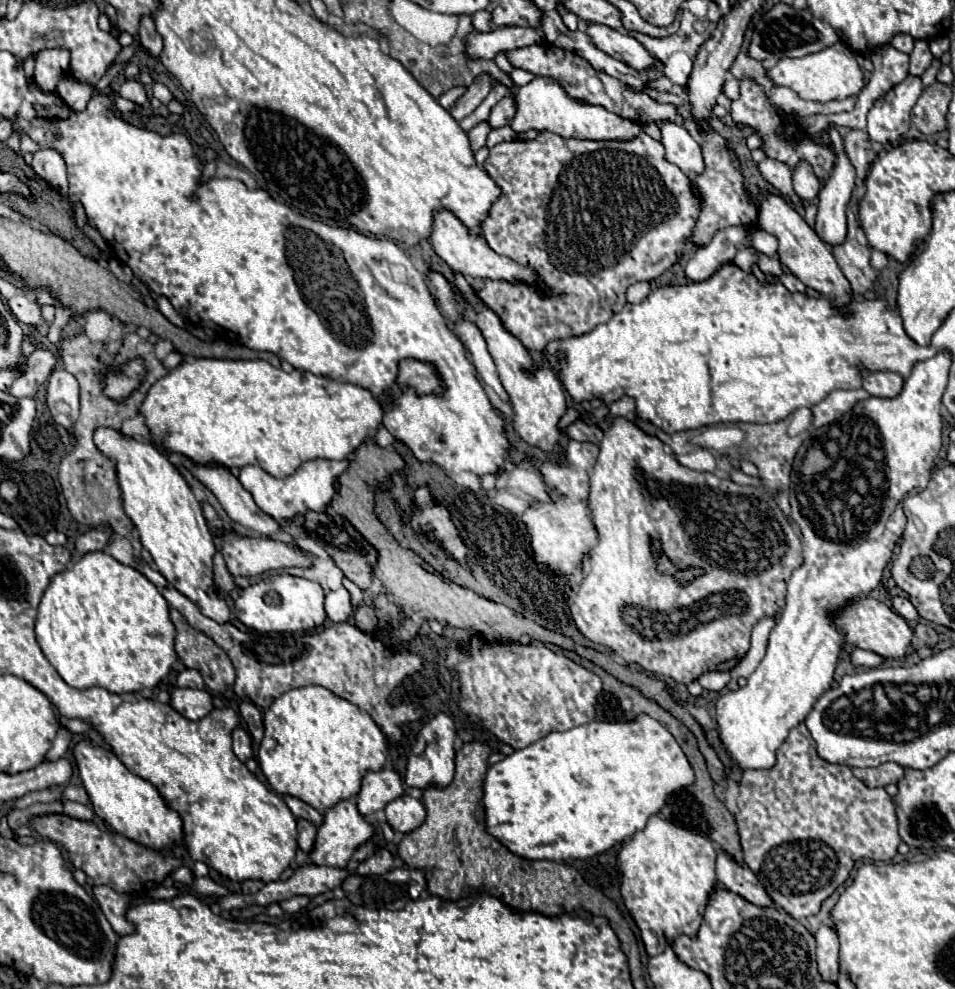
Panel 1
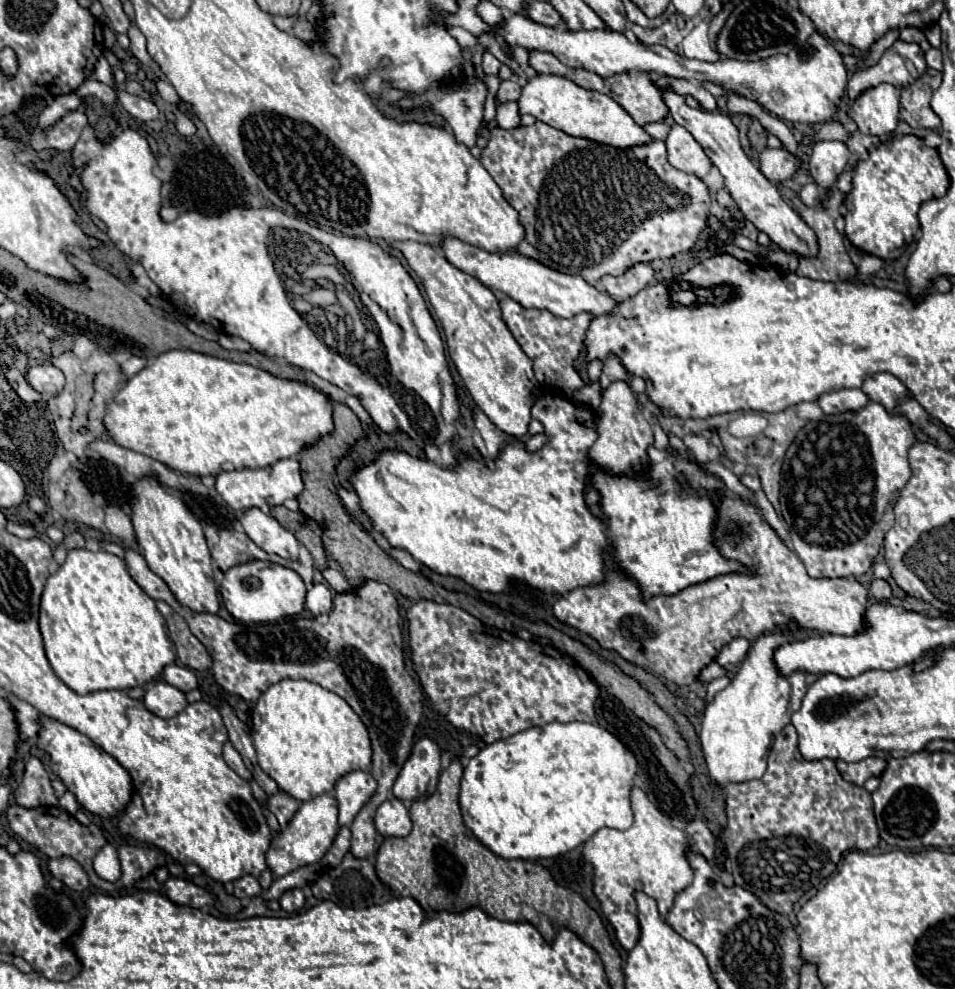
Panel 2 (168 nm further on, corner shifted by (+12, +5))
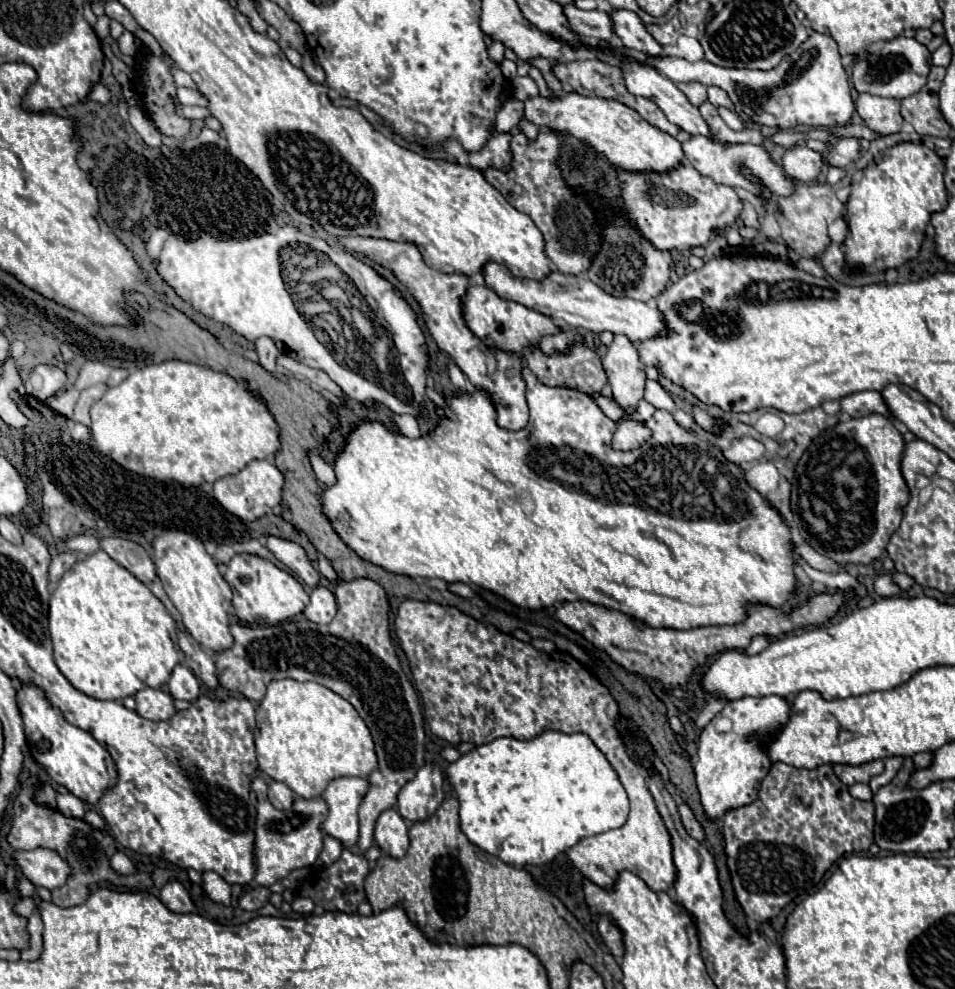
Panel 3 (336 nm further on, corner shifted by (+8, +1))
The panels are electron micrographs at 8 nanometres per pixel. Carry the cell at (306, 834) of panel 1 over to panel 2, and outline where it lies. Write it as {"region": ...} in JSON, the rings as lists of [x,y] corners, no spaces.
{"region":[[[283,791],[269,797],[269,811],[277,817],[281,827],[287,827],[287,823],[293,819],[297,809],[299,809],[299,803],[291,795],[287,795]]]}

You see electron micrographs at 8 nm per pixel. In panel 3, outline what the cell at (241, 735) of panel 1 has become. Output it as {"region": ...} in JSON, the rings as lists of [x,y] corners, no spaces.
{"region":[[[257,773],[257,777],[251,783],[251,789],[257,793],[257,821],[255,821],[255,849],[253,849],[257,875],[253,877],[249,887],[255,887],[255,881],[257,885],[269,887],[275,881],[287,877],[293,869],[313,865],[323,849],[321,823],[329,811],[323,799],[301,799],[301,797],[293,801],[291,809],[279,811],[269,803],[261,777],[263,775]]]}

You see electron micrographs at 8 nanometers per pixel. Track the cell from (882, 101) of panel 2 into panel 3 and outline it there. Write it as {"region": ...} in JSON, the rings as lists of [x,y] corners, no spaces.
{"region":[[[863,93],[855,101],[855,107],[871,131],[875,131],[879,135],[899,133],[903,117],[899,113],[899,101],[897,99]]]}

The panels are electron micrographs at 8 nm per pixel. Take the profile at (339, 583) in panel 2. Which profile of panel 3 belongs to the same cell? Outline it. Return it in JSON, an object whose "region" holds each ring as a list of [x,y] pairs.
{"region":[[[317,555],[317,569],[319,569],[319,573],[323,575],[323,577],[327,577],[329,581],[335,581],[337,579],[337,573],[335,573],[335,569],[331,567],[331,563],[327,561],[327,557],[325,555]]]}

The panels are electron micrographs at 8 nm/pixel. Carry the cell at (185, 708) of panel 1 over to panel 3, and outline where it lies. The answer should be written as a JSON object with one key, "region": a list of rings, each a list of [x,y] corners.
{"region":[[[145,687],[137,691],[133,699],[137,703],[137,713],[149,721],[167,721],[171,715],[175,715],[173,697],[161,689]]]}

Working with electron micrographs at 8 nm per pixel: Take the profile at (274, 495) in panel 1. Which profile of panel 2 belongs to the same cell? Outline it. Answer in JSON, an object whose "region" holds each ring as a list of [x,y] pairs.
{"region":[[[281,459],[269,467],[263,469],[239,469],[239,471],[223,471],[217,475],[217,493],[223,497],[223,501],[235,509],[251,509],[251,507],[275,507],[283,505],[287,499],[295,499],[303,491],[303,477],[301,477],[301,467],[297,459]]]}

